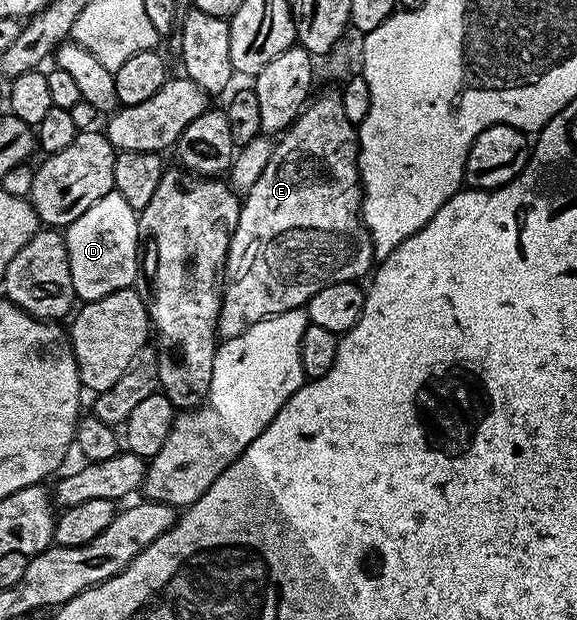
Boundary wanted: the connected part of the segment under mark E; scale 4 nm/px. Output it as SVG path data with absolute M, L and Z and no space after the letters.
M340 93L321 94L316 98L317 95L306 105L293 125L276 139L271 152L271 160L267 160L267 168L263 168L263 176L259 176L259 180L255 180L253 187L244 195L237 227L231 238L225 261L225 294L221 298L221 311L217 321L217 333L222 339L238 338L244 330L251 328L251 324L259 324L259 320L264 318L270 318L288 310L302 309L311 300L311 296L319 292L319 288L327 288L327 284L357 282L365 273L366 277L374 269L373 239L361 220L363 191L361 173L357 167L358 127L351 120L347 120L347 112L343 112L343 100Z

